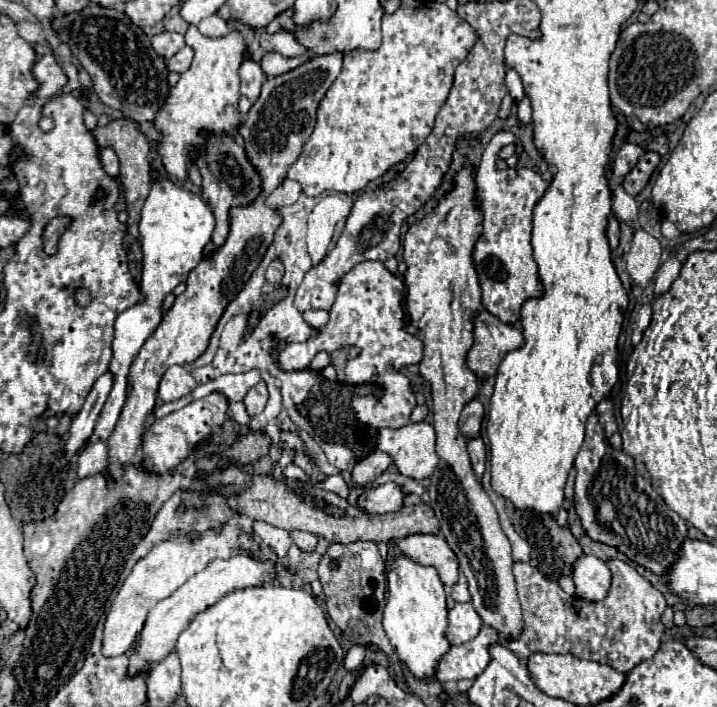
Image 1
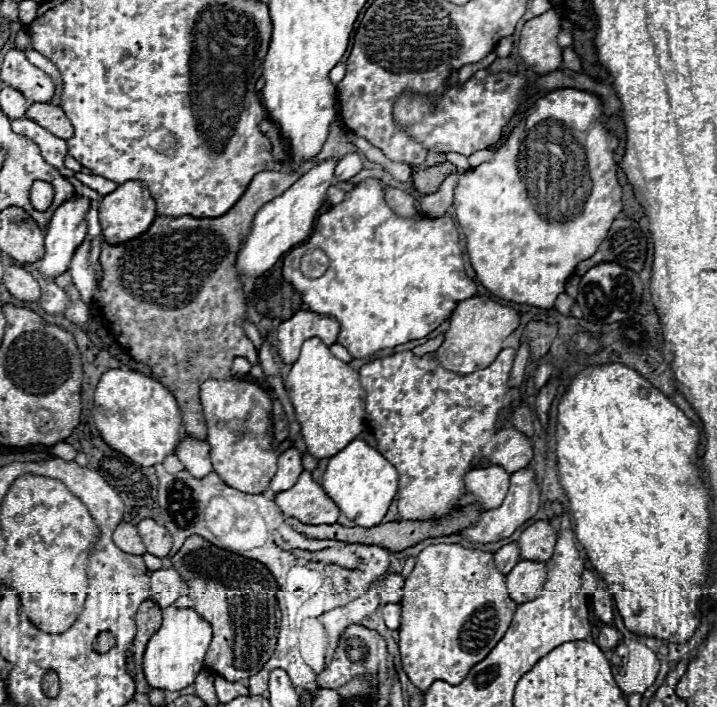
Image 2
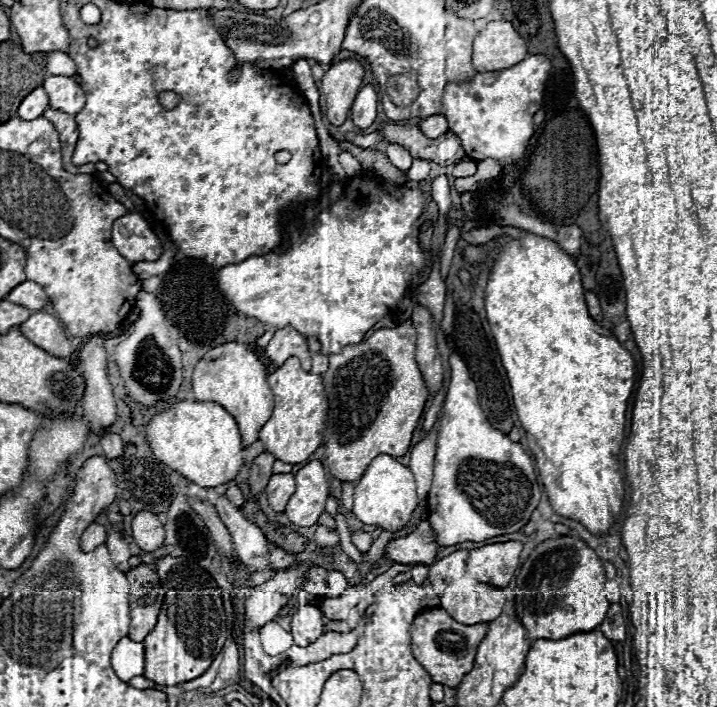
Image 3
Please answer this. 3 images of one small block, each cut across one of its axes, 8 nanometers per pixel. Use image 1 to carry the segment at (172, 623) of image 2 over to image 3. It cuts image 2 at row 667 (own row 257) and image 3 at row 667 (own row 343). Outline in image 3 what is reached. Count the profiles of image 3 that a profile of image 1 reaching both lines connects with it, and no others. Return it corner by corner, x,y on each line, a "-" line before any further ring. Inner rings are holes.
128,636
122,638
112,652
112,668
120,680
130,682
144,674
144,644
134,642

